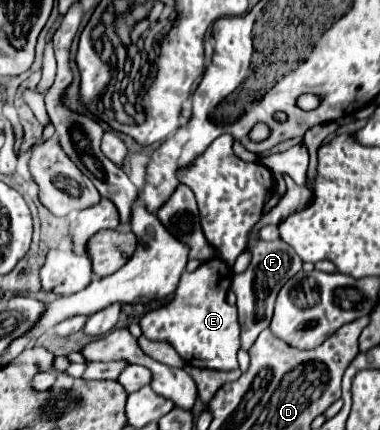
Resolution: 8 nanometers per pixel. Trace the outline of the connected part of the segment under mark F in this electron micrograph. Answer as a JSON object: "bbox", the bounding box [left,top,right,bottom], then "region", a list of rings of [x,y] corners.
{"bbox":[232,234,302,350],"region":[[[252,234],[248,250],[252,250],[252,262],[246,268],[246,272],[236,274],[234,282],[232,282],[232,290],[238,298],[238,322],[242,328],[240,342],[242,342],[244,350],[250,350],[250,346],[254,344],[258,334],[264,328],[268,328],[268,324],[272,320],[274,300],[276,300],[276,294],[282,288],[282,284],[302,268],[300,256],[284,240],[264,242],[264,240],[254,240],[254,234]]]}

